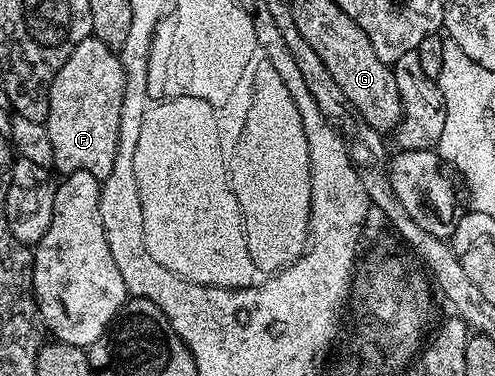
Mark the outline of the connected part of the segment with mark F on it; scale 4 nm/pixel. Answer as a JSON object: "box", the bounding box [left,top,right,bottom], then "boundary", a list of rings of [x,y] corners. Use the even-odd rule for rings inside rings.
{"box":[44,37,126,181],"boundary":[[[93,37],[80,41],[80,45],[76,45],[72,49],[72,53],[67,55],[64,65],[58,69],[56,77],[50,82],[50,96],[48,97],[48,117],[44,124],[44,134],[48,137],[48,141],[52,141],[52,153],[54,154],[54,167],[62,170],[62,173],[72,171],[91,171],[94,176],[103,181],[108,179],[112,173],[112,165],[114,164],[114,155],[118,152],[118,119],[122,116],[122,94],[124,93],[124,85],[126,84],[126,75],[122,72],[122,61],[117,54],[112,53],[112,48],[106,43],[101,43],[99,39]]]}

